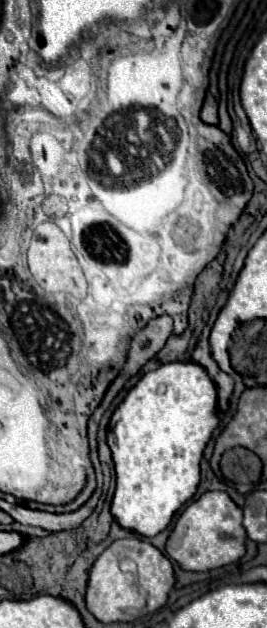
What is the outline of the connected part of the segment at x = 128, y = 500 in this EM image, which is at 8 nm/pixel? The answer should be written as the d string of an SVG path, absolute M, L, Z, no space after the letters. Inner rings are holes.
M175 361L145 373L115 409L107 433L107 445L113 455L117 479L111 515L123 529L143 537L155 537L171 523L177 509L193 497L199 485L199 461L203 457L203 449L219 423L215 415L215 401L217 391L205 369L197 363Z

